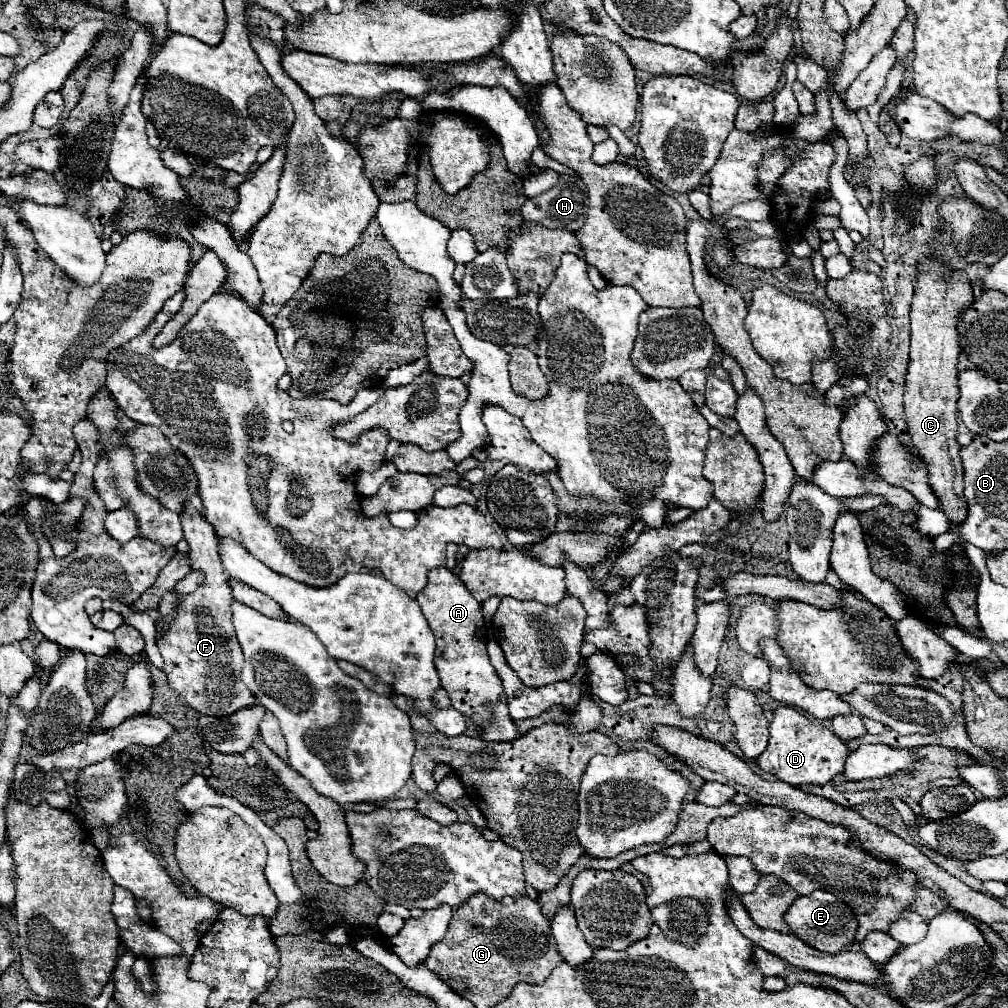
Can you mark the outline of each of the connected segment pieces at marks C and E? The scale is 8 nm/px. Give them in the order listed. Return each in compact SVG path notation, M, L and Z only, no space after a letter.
M920 260L920 276L912 300L910 324L912 344L904 392L904 416L910 440L928 468L928 482L940 500L940 510L950 518L950 530L958 528L966 516L968 506L964 498L964 470L960 460L958 436L958 322L966 308L970 308L972 284L962 272L952 272L940 264Z
M814 890L808 896L798 896L790 910L786 910L784 920L794 936L798 936L808 946L828 954L838 954L846 950L852 944L858 930L858 922L850 906L826 890Z

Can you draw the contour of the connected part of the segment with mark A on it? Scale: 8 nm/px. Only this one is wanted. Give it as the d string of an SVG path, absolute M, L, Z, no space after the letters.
M448 568L430 570L428 584L418 592L416 602L420 604L422 614L436 636L434 666L442 688L450 694L452 706L464 716L478 722L480 738L496 742L516 740L518 730L508 714L508 706L506 702L498 702L498 696L502 694L502 680L492 668L486 652L486 628L480 602Z

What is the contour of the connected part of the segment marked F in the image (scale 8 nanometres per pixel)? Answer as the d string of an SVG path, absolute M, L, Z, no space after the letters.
M186 506L180 514L184 538L188 542L188 558L192 570L204 574L202 586L196 592L184 596L180 606L174 606L174 592L164 594L158 612L170 614L176 608L176 618L170 624L166 636L160 640L160 654L164 658L164 674L168 676L170 686L186 698L186 702L208 716L230 716L246 706L254 704L254 696L240 680L242 670L242 650L238 646L230 602L232 590L228 586L228 576L224 574L222 562L218 558L218 538L214 528L194 510L194 506Z

